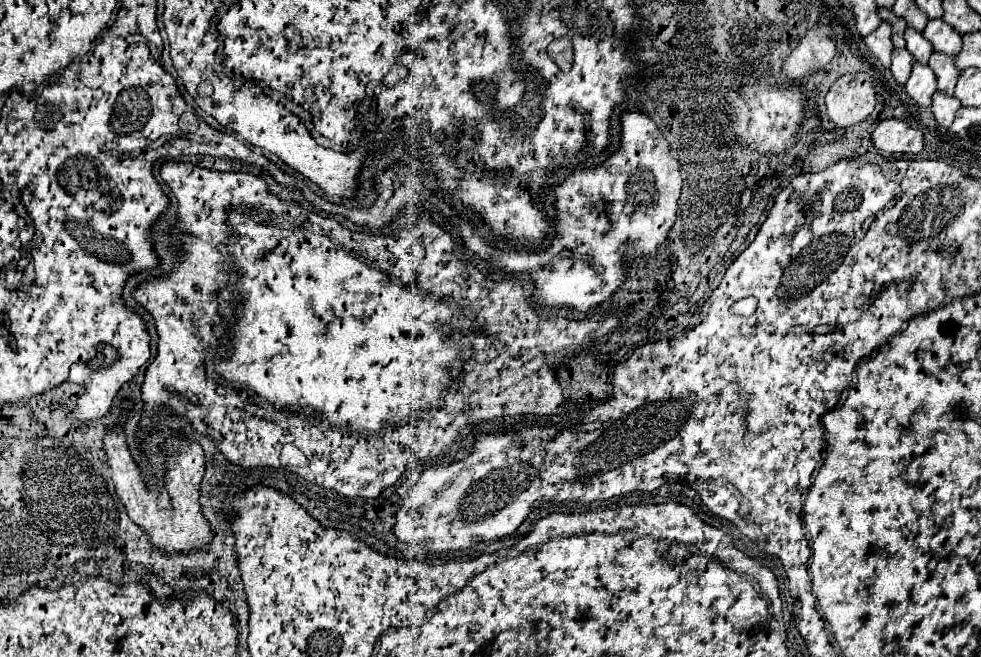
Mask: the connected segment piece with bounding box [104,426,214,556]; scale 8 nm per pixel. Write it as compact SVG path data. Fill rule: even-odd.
M116 426L110 434L106 434L104 450L112 470L112 482L116 486L116 494L120 496L134 524L140 524L140 528L150 536L150 544L154 548L162 550L166 556L172 556L172 554L200 550L206 544L210 544L214 532L200 508L200 482L204 476L204 452L200 444L184 442L180 438L166 440L166 452L170 454L170 458L166 464L168 474L164 478L164 490L160 492L148 490L144 486L140 470L126 448L126 438L120 426Z

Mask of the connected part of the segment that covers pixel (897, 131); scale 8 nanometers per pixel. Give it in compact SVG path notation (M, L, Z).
M882 120L872 132L872 144L884 154L918 154L924 146L922 132L900 120Z

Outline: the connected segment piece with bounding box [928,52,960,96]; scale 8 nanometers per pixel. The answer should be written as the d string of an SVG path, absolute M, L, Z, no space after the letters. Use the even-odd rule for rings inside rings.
M934 52L928 60L928 66L934 70L934 74L938 78L938 90L950 96L954 92L954 86L956 86L958 74L960 74L954 66L954 56Z

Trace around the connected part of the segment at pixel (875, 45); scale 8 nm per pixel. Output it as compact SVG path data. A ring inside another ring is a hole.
M882 22L876 32L864 38L868 50L878 58L884 68L890 68L890 54L892 54L892 40L890 40L890 24Z

